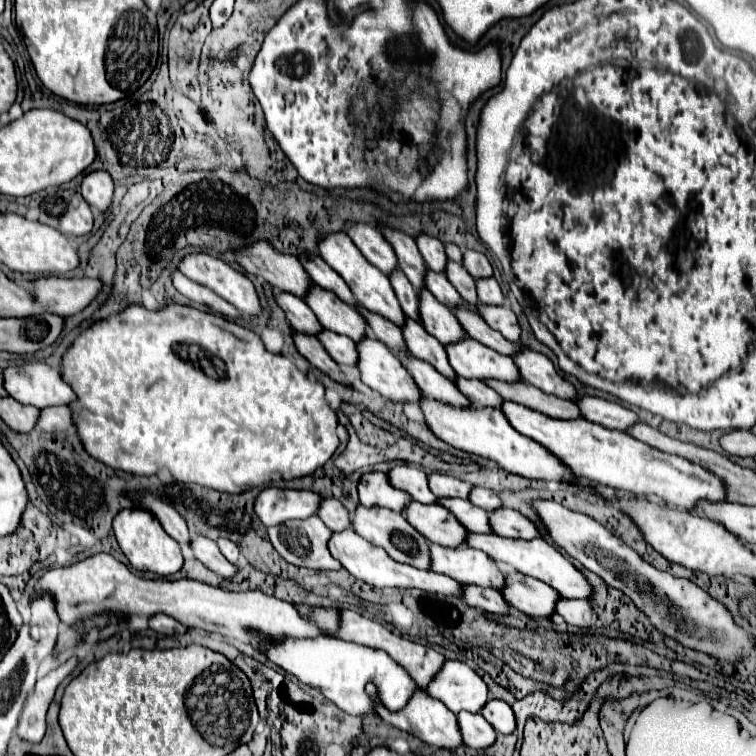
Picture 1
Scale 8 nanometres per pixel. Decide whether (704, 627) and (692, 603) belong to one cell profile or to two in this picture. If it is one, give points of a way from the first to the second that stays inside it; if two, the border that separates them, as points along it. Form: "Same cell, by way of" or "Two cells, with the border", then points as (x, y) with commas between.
Same cell, by way of (698, 615)

